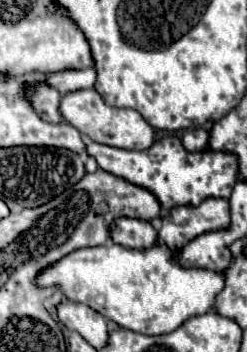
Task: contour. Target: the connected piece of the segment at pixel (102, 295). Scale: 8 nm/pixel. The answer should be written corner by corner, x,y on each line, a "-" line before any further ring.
121,245
83,247
71,251
63,259
47,265
35,277
37,287
57,287
73,303
85,303
123,329
143,335
163,335
175,331
193,315
213,309
215,297
223,289
223,275
215,271
199,271
207,277
195,277
195,269
179,265
179,255
167,245
151,249
125,249

